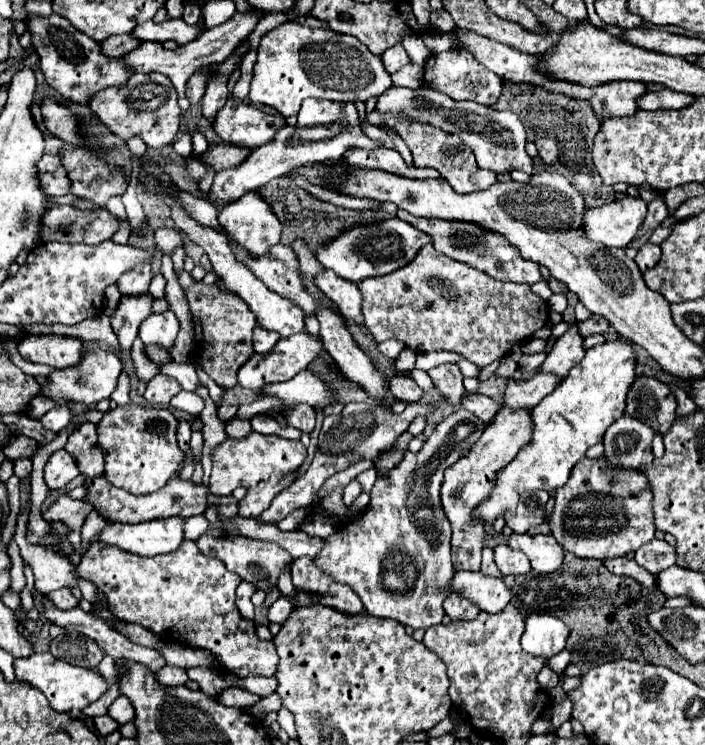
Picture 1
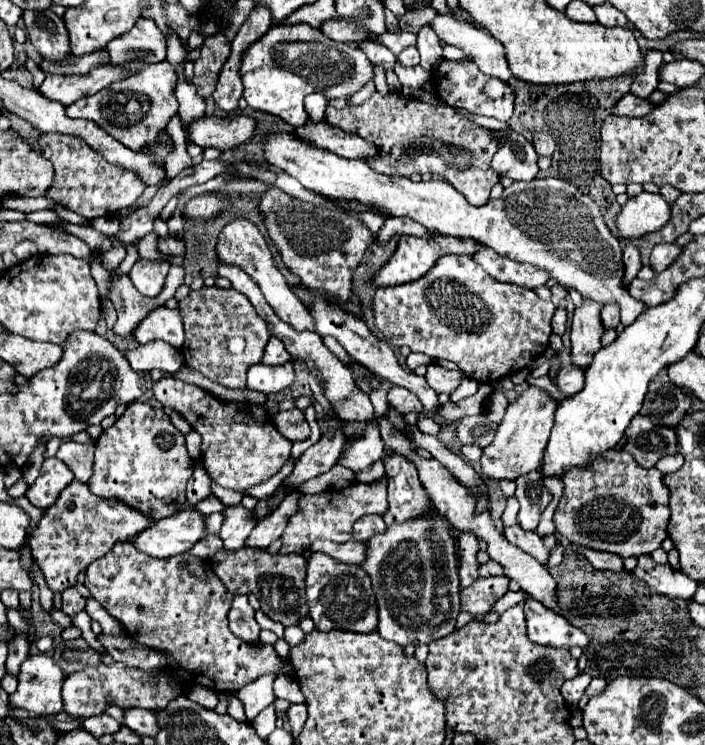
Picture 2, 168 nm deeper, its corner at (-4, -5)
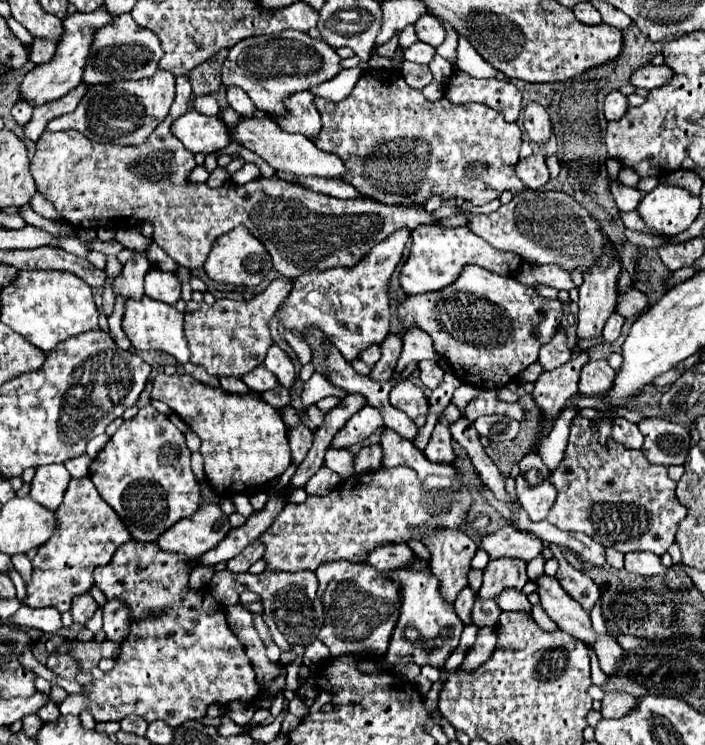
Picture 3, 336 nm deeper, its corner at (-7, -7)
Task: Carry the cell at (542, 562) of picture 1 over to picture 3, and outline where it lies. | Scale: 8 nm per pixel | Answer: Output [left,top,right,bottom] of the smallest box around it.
[480,525,542,561]

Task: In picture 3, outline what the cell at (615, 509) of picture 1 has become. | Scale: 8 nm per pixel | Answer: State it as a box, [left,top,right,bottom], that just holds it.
[548,415,688,555]

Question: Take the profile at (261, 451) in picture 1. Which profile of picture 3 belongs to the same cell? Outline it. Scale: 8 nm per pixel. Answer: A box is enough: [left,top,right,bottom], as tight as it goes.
[152,373,292,499]

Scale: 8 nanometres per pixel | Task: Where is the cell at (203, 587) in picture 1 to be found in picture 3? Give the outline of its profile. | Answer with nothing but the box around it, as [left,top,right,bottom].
[60,541,262,729]

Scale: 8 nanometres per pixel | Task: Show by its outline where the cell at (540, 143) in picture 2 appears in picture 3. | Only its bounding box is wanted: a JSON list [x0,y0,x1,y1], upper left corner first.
[522,103,550,143]

